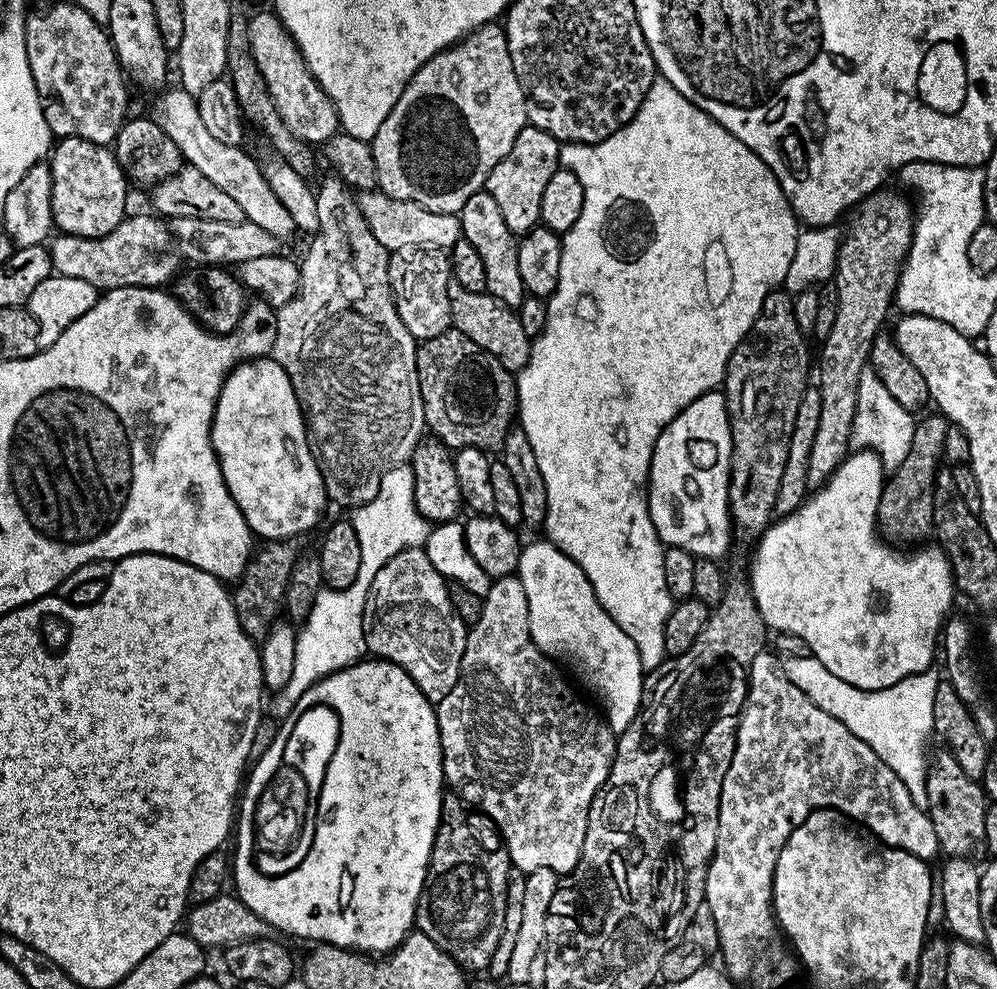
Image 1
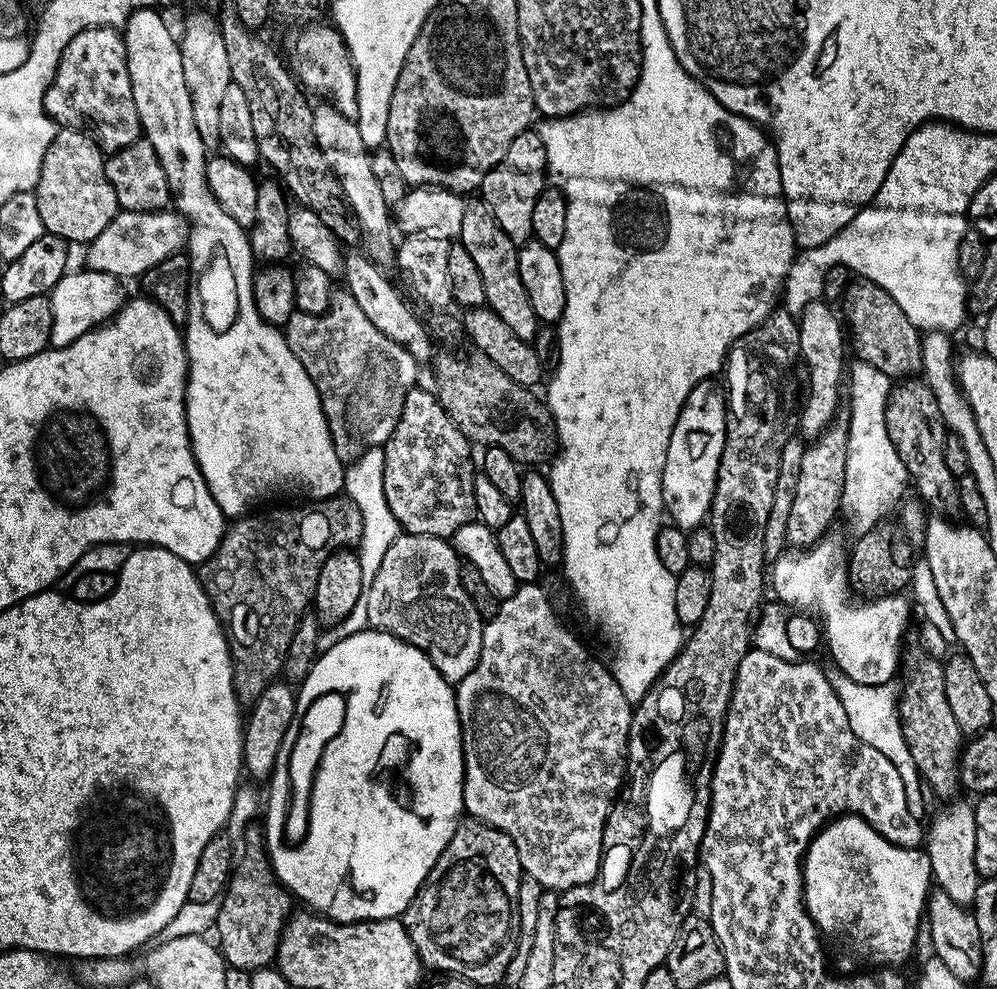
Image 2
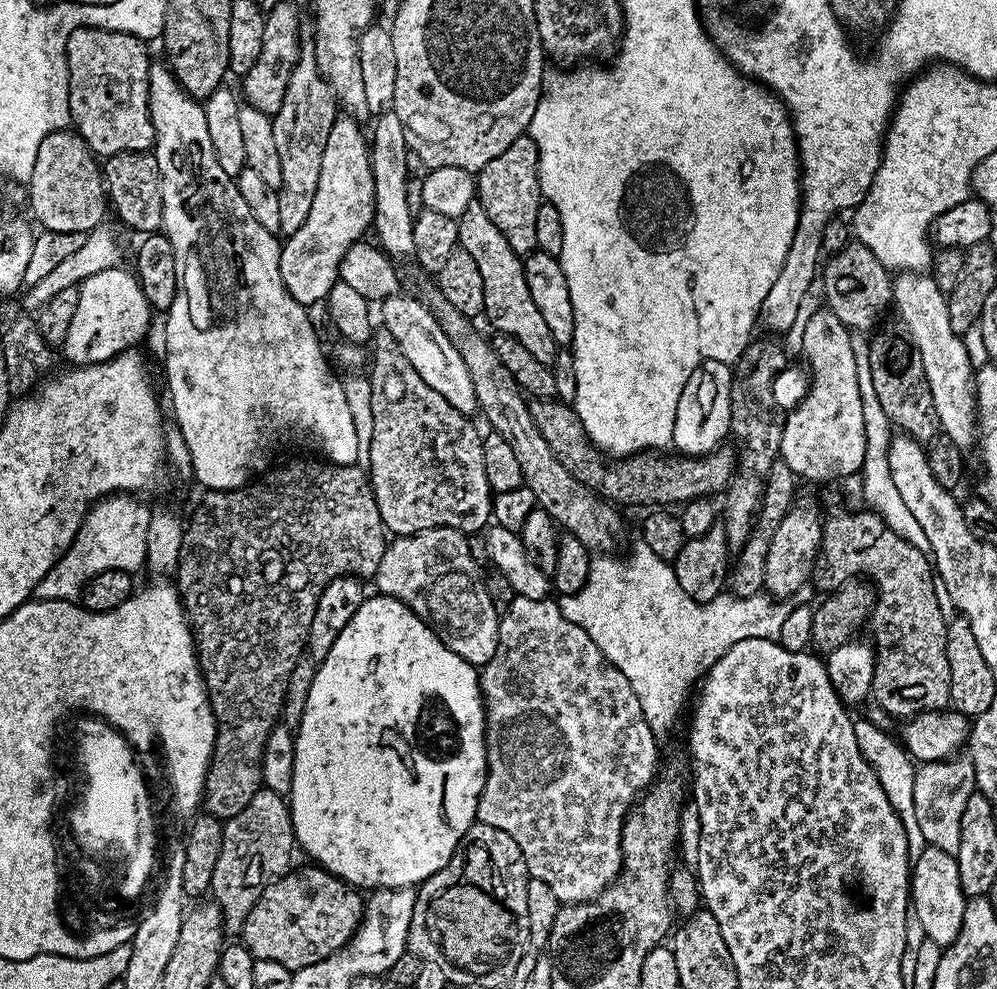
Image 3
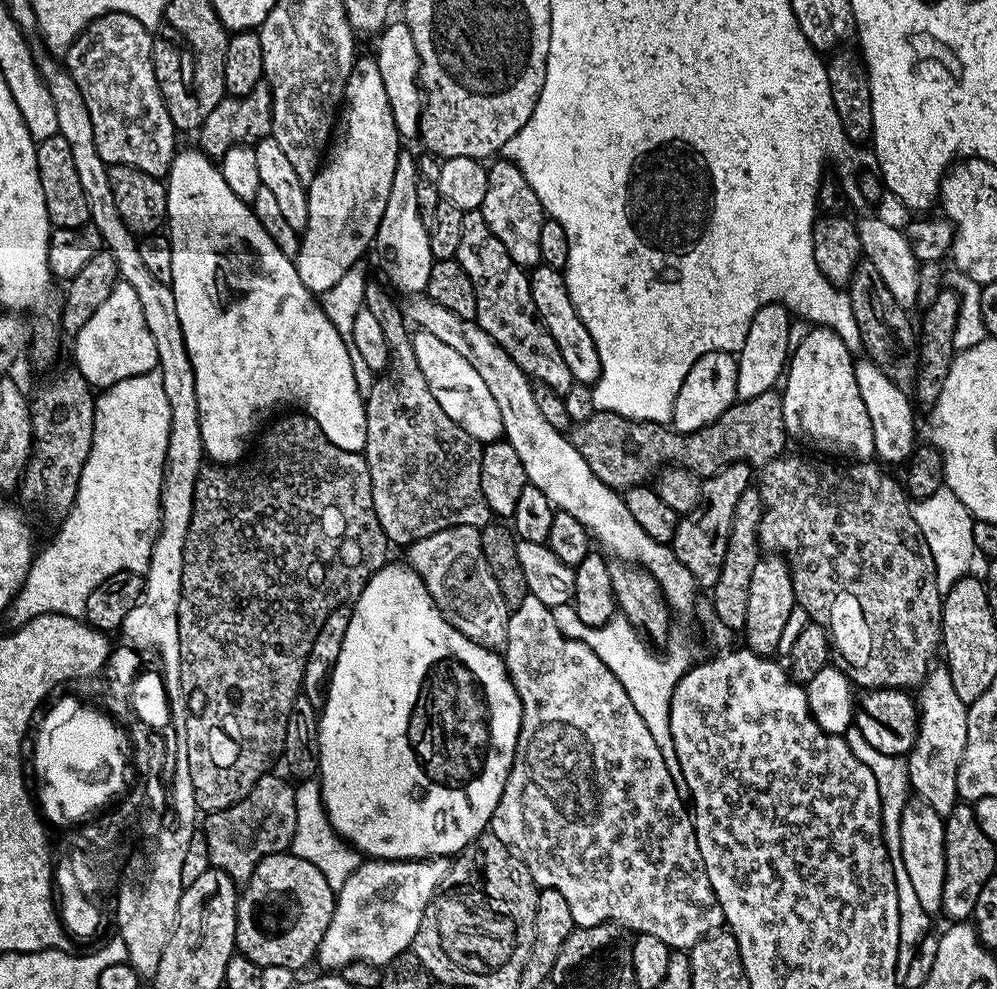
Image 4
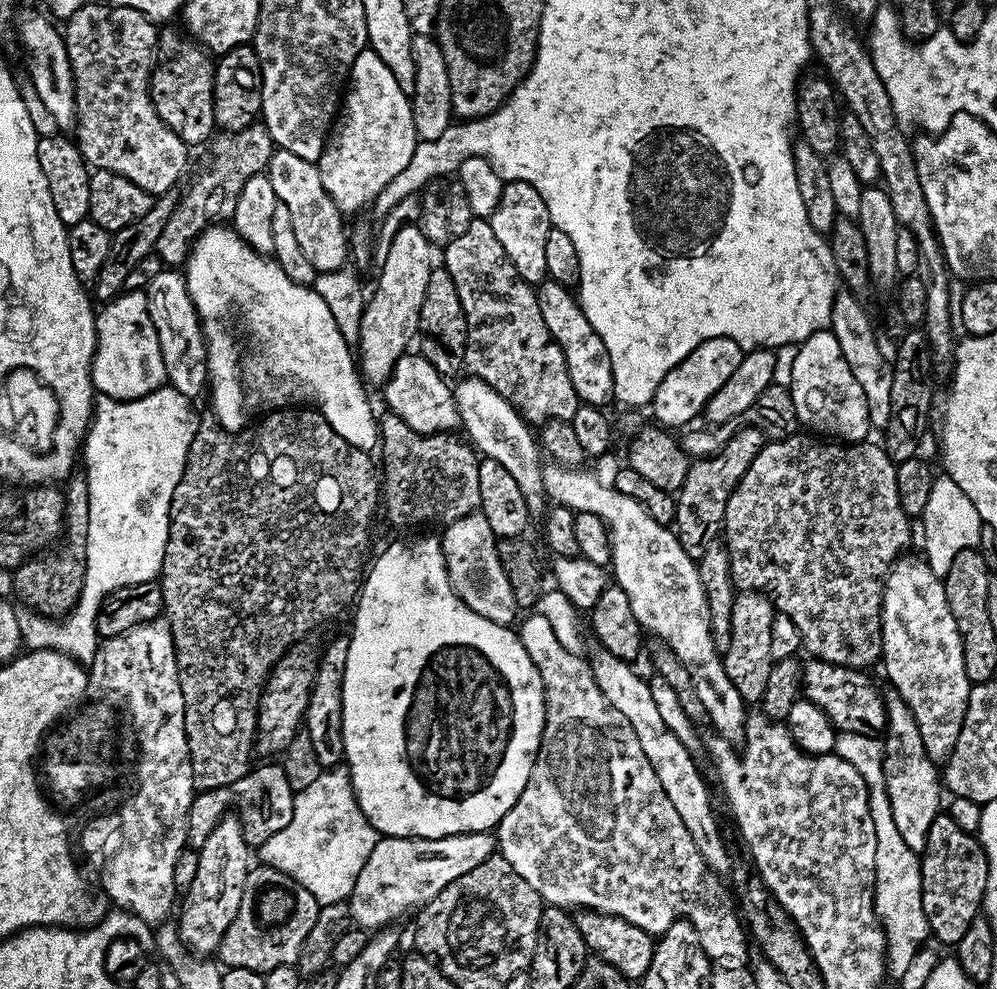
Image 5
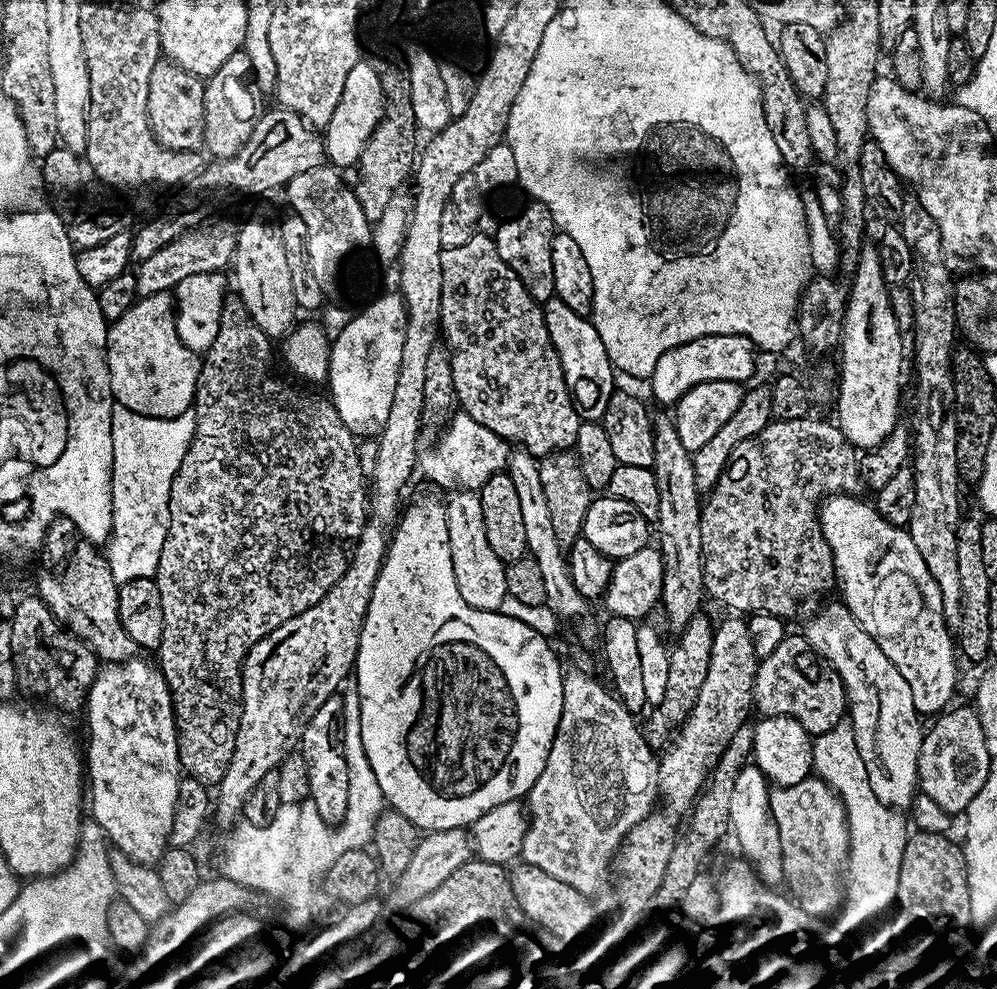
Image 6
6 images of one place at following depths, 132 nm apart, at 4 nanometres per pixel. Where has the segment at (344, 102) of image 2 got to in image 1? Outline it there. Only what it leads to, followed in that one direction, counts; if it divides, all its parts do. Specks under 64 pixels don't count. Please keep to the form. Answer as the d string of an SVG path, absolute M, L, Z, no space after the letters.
M275 11L256 12L247 17L250 54L266 82L266 90L282 122L298 139L309 146L322 146L340 128L340 119L332 100L310 74L294 38L282 26Z

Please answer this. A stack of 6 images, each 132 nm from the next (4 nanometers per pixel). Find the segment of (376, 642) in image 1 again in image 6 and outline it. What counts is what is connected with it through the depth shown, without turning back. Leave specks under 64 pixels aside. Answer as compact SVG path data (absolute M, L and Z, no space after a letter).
M475 491L453 492L447 497L448 533L450 534L450 558L454 562L454 578L458 582L458 594L466 598L470 606L478 610L499 610L508 595L504 561L490 550L486 542L486 526L482 522L482 502Z

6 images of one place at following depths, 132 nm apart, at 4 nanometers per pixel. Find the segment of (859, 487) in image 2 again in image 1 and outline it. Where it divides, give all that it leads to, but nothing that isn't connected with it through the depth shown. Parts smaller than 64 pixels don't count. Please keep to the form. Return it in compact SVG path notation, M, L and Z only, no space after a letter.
M869 366L864 368L859 379L858 407L855 410L854 426L851 428L850 446L856 450L871 450L883 462L887 471L901 465L910 452L916 429L913 413L895 402L890 390L883 386L877 374Z

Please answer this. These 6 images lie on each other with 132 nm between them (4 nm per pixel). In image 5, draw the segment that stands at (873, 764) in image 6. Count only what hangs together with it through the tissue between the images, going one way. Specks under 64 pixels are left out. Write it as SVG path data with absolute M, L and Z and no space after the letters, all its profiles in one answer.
M892 694L885 699L888 711L888 726L882 736L884 746L884 777L886 778L886 794L890 798L890 814L894 814L894 826L898 826L898 834L906 841L906 846L918 854L923 853L926 846L926 834L930 834L930 822L941 815L942 776L938 771L937 761L926 754L926 746L922 746L922 734L918 734L918 724L914 722L914 714L906 706L906 702L898 695Z

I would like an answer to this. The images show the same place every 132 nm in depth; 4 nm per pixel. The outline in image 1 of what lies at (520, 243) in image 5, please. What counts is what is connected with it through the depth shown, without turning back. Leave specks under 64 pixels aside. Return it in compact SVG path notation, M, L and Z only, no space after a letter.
M525 126L518 134L514 146L510 146L510 154L506 154L506 158L502 158L502 162L490 170L486 190L498 205L506 226L510 226L517 238L540 224L542 193L560 167L561 147L561 141L555 140L546 130Z

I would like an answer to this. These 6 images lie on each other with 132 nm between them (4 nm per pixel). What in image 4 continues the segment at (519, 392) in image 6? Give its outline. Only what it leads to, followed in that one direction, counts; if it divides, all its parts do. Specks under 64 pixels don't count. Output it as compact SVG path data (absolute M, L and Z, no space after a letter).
M480 211L465 212L459 217L460 241L456 244L454 258L470 274L476 299L476 323L518 362L529 380L550 386L559 396L564 397L573 384L570 369L558 351L558 342L550 338L546 326L536 314L534 298L530 298L528 272L506 254L506 246L494 238L494 230L486 226L486 218Z

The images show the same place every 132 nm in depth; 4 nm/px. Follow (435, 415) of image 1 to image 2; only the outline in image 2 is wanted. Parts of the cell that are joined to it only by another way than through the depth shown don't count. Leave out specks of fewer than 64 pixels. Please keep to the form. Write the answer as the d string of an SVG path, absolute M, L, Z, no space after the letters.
M475 350L469 351L469 356L464 352L440 352L434 356L436 362L436 386L434 393L443 410L458 426L468 439L480 446L501 448L514 458L521 466L536 466L543 456L551 457L557 451L556 423L552 420L552 411L543 399L535 395L533 389L523 388L518 382L506 378L490 358Z

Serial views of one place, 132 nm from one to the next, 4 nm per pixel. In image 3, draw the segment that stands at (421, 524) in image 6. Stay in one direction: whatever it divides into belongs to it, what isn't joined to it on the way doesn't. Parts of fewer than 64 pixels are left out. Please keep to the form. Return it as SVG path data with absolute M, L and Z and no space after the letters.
M369 595L362 606L358 606L358 614L350 618L346 630L338 634L338 642L330 646L330 654L319 661L314 674L314 686L310 686L310 698L306 698L306 710L302 710L302 722L294 732L296 745L290 807L297 845L301 849L305 848L316 859L313 861L319 867L357 890L395 890L423 884L450 862L466 830L477 823L476 811L488 773L485 731L486 709L477 665L460 660L458 654L447 648L430 625L413 614L401 600L393 596Z

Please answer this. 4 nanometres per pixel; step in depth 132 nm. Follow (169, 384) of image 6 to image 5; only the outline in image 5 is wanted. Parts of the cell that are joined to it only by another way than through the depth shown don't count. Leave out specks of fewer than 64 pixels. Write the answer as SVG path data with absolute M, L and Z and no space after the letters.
M121 291L115 300L107 301L99 309L96 317L96 352L92 355L92 386L100 396L108 396L112 400L140 400L151 396L165 387L168 375L162 362L162 350L158 346L158 334L154 330L154 322L150 322L148 313L147 291Z

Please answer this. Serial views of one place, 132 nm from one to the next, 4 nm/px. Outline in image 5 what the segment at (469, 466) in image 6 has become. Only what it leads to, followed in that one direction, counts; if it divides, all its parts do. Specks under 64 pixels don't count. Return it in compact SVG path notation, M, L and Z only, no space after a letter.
M423 354L401 356L382 388L384 400L388 403L387 411L404 420L414 431L423 434L451 433L459 429L461 420L453 396L453 385L447 384L440 377L440 372L441 369L431 364Z

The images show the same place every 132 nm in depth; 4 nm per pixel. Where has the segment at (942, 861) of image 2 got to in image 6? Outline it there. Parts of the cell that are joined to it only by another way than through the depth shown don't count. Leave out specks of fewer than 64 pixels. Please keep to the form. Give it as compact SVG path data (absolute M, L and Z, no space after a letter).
M837 494L827 497L818 509L820 529L830 546L836 567L835 583L838 592L840 588L839 599L858 625L862 626L862 630L874 638L882 654L886 654L886 658L898 666L898 674L902 674L902 678L906 678L906 683L910 685L916 711L939 714L953 703L958 661L958 648L942 610L942 590L938 590L938 582L930 578L930 570L926 570L926 562L922 554L918 554L918 546L914 546L914 538L910 538L907 528L886 522L886 518L878 514L875 503L868 501L867 504L858 499L854 494Z

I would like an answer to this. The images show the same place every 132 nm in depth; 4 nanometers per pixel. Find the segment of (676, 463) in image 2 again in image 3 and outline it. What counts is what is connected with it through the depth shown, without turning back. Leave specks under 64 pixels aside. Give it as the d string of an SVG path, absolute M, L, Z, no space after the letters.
M707 360L690 374L690 382L678 398L678 414L674 418L672 444L677 453L686 456L705 456L725 443L724 435L729 435L732 427L730 418L730 398L732 397L733 369L717 360Z

